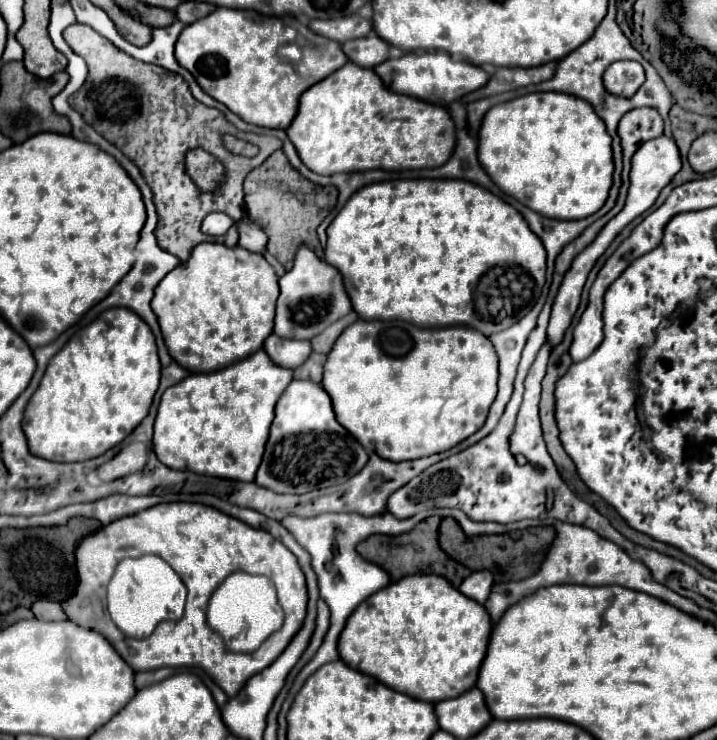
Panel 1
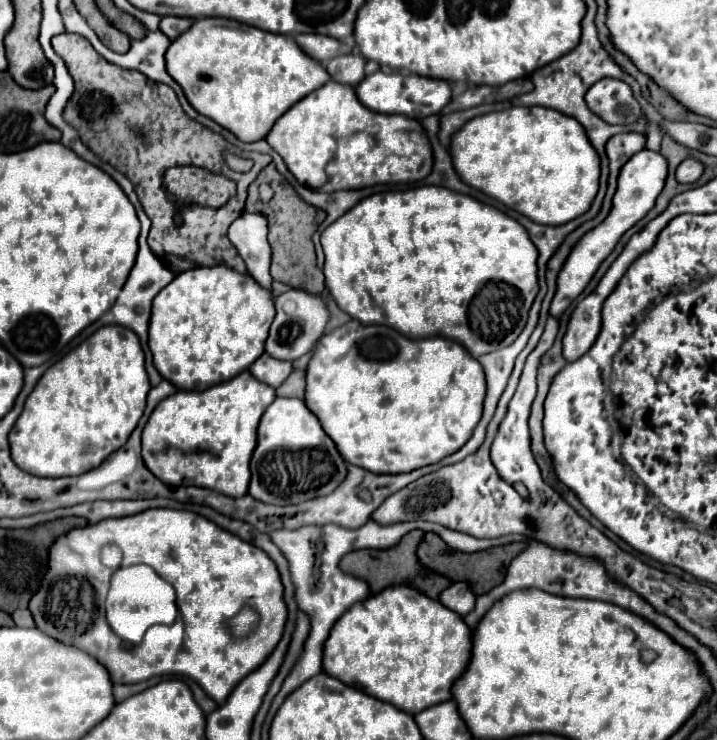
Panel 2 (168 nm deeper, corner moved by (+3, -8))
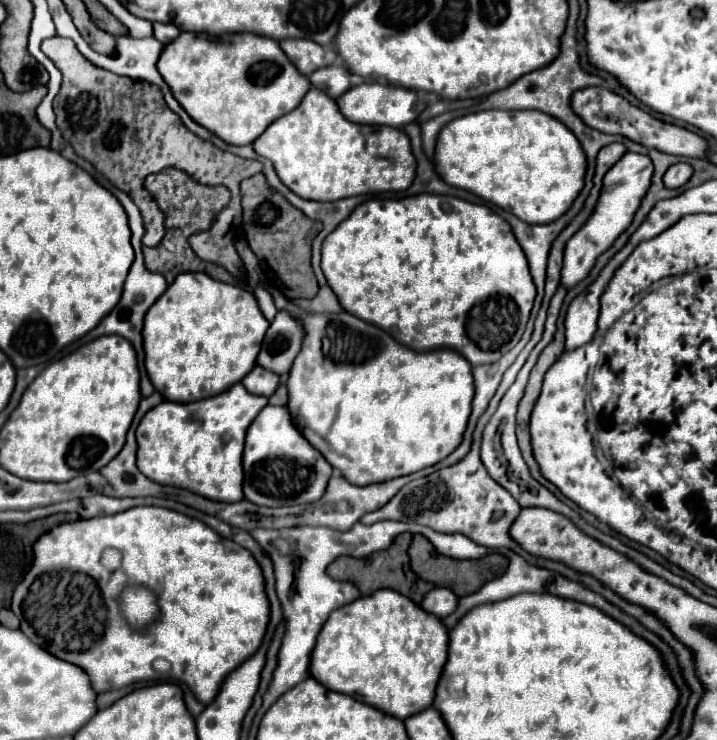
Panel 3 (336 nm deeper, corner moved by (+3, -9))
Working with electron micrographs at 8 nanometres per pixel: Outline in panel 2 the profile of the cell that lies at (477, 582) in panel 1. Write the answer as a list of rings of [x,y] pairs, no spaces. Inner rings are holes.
[[[454,582],[450,588],[446,588],[438,598],[446,608],[458,612],[460,616],[466,616],[476,606],[476,596],[468,582]]]

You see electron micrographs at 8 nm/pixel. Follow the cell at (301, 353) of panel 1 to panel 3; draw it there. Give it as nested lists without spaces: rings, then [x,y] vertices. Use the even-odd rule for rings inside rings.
[[[256,365],[244,379],[242,379],[242,385],[254,393],[254,395],[264,395],[264,397],[270,397],[276,387],[278,387],[278,375],[276,373],[270,373],[270,371],[264,371],[260,365]]]

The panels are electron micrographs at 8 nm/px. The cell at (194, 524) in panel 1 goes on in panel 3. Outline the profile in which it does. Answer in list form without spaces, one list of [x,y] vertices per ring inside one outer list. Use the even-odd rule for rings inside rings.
[[[134,507],[116,515],[106,515],[106,517],[92,517],[92,519],[78,519],[74,523],[60,523],[56,525],[52,531],[44,533],[36,543],[34,543],[34,561],[30,571],[24,575],[24,579],[20,581],[20,585],[16,585],[14,595],[12,595],[12,605],[10,609],[14,611],[14,615],[20,619],[20,631],[34,641],[38,647],[42,647],[44,651],[56,655],[62,661],[68,661],[72,665],[78,665],[80,669],[84,669],[84,673],[90,677],[92,689],[96,693],[104,693],[104,691],[112,691],[112,689],[120,689],[138,681],[152,681],[154,679],[154,669],[152,669],[152,661],[162,657],[168,659],[172,663],[170,675],[176,681],[182,681],[190,687],[190,691],[194,693],[194,697],[208,705],[212,703],[212,699],[216,697],[216,691],[220,691],[220,683],[226,679],[228,671],[234,671],[240,663],[244,663],[244,659],[248,659],[248,655],[254,655],[254,651],[258,651],[262,637],[266,633],[266,625],[268,625],[268,615],[270,615],[270,607],[268,607],[268,597],[264,591],[264,577],[260,571],[260,565],[252,559],[252,555],[244,549],[238,547],[234,541],[220,537],[216,531],[212,531],[208,525],[204,525],[202,521],[196,521],[192,517],[186,517],[182,513],[164,509],[164,507]],[[114,547],[122,553],[122,565],[116,571],[108,571],[106,567],[98,567],[98,555],[102,555],[104,549]],[[132,585],[144,585],[146,589],[152,589],[152,593],[156,595],[156,603],[158,603],[158,617],[154,623],[148,625],[148,629],[144,631],[136,631],[132,627],[128,627],[124,615],[120,615],[120,605],[118,605],[118,597],[126,587]]]

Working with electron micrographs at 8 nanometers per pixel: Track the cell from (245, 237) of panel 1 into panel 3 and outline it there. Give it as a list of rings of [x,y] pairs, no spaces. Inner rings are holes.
[[[262,287],[254,289],[254,295],[256,295],[256,299],[258,299],[258,305],[260,305],[260,309],[262,309],[264,317],[266,317],[268,321],[272,321],[272,319],[276,317],[276,307],[274,307],[272,295],[270,295],[268,291],[264,291]]]

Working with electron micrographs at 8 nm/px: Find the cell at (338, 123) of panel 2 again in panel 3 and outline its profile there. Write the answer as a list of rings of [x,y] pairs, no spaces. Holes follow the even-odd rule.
[[[310,89],[302,103],[276,119],[252,147],[260,157],[274,163],[280,181],[290,191],[312,201],[406,191],[416,173],[410,141],[400,129],[350,123],[342,117],[336,101],[318,89]]]

